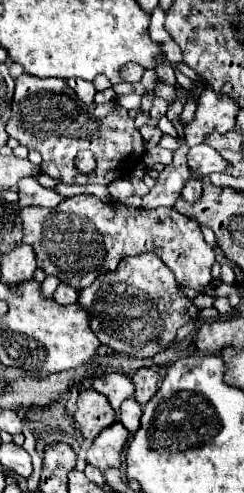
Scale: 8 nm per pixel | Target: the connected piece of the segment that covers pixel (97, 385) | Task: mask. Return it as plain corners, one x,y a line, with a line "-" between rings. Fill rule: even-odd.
106,372
104,376
96,378
92,382
92,388
108,398
110,406
116,410
116,416
118,416
120,404
134,396
132,380
126,374
118,374
118,372

